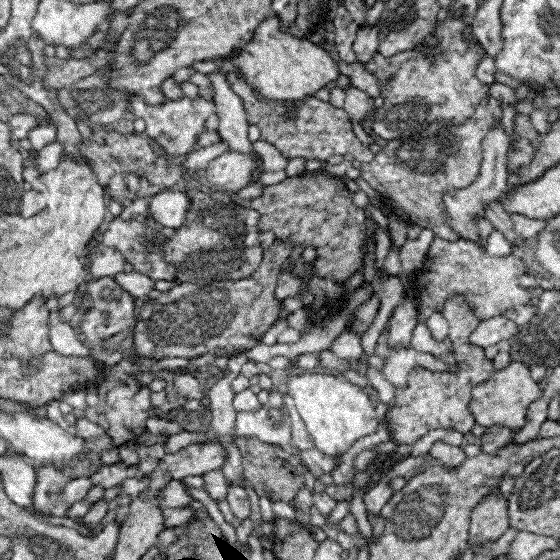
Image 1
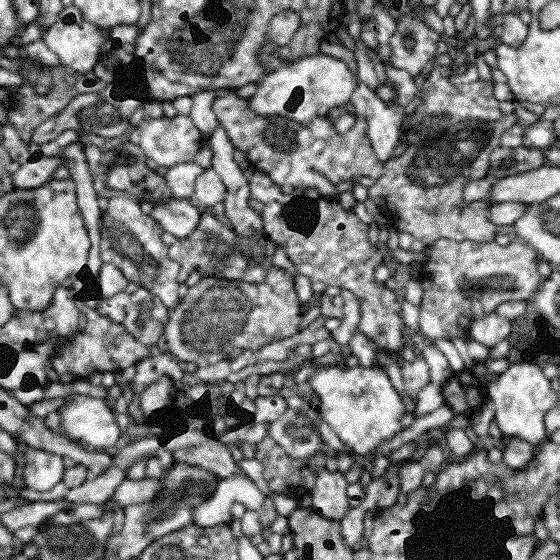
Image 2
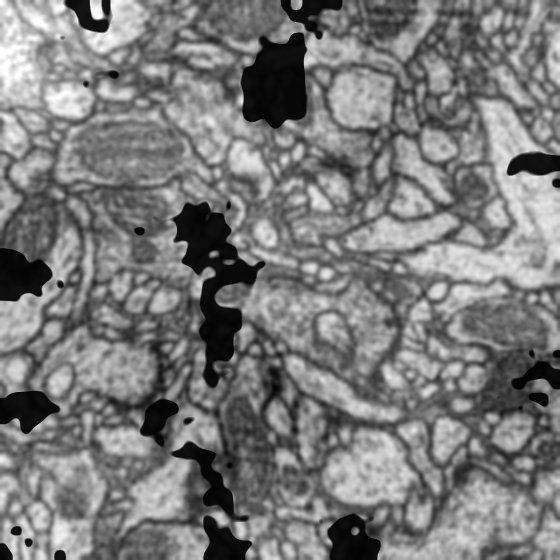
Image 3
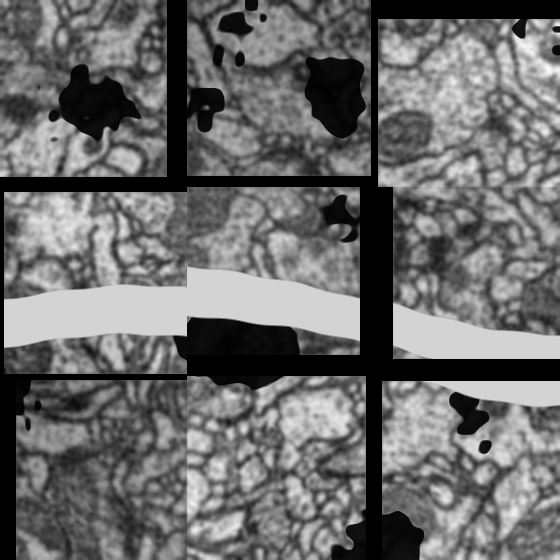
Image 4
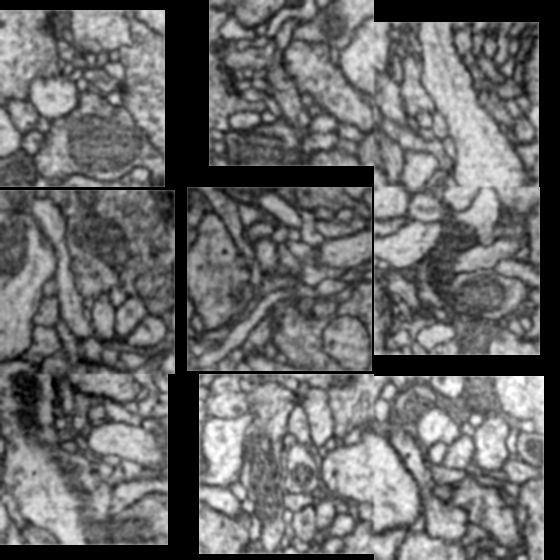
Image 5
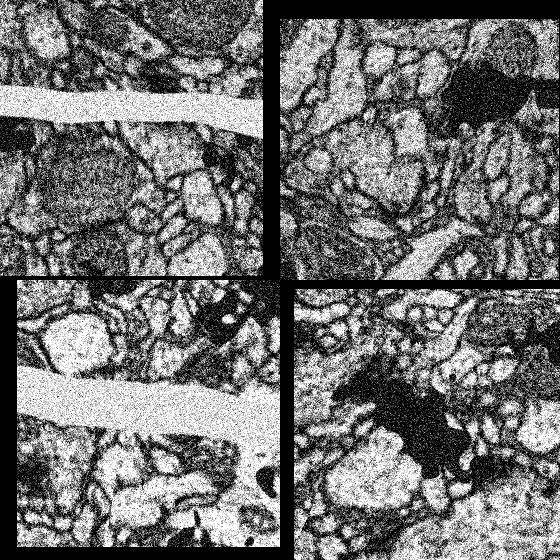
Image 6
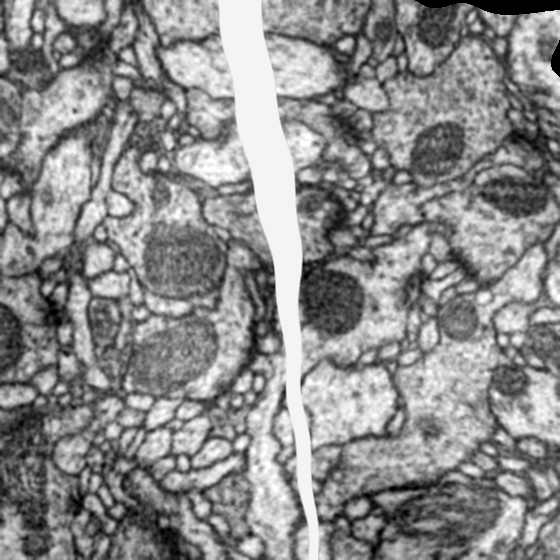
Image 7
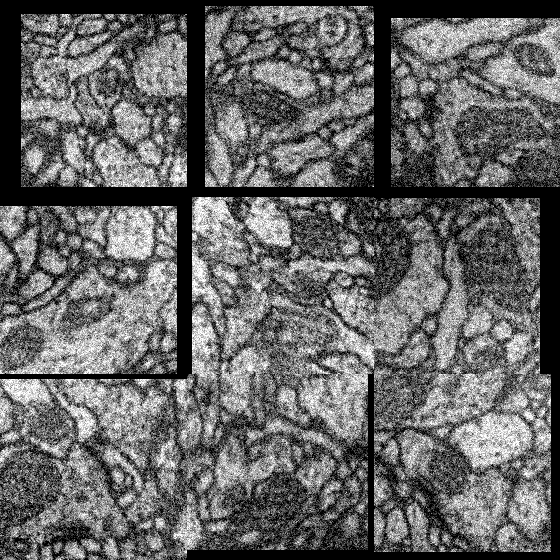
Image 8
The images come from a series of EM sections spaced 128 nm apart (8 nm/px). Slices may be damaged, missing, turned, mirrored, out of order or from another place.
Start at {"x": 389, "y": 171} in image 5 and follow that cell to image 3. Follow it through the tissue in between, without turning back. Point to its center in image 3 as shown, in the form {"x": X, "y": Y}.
{"x": 407, "y": 120}

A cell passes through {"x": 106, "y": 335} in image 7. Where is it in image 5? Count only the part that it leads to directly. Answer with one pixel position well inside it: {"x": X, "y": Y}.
{"x": 131, "y": 313}

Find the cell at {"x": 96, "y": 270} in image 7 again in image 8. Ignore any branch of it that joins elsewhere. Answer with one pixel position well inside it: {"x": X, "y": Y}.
{"x": 479, "y": 322}

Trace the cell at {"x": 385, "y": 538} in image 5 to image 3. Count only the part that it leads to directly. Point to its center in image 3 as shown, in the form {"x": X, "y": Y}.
{"x": 419, "y": 515}

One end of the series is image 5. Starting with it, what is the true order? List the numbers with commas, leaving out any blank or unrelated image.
5, 3, 6, 8, 2, 1, 4, 7

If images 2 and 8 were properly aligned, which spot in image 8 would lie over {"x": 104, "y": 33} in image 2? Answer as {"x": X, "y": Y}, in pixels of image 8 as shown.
{"x": 304, "y": 206}

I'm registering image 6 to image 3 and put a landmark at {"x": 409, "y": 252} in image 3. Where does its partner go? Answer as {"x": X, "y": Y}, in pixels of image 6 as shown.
{"x": 135, "y": 525}

